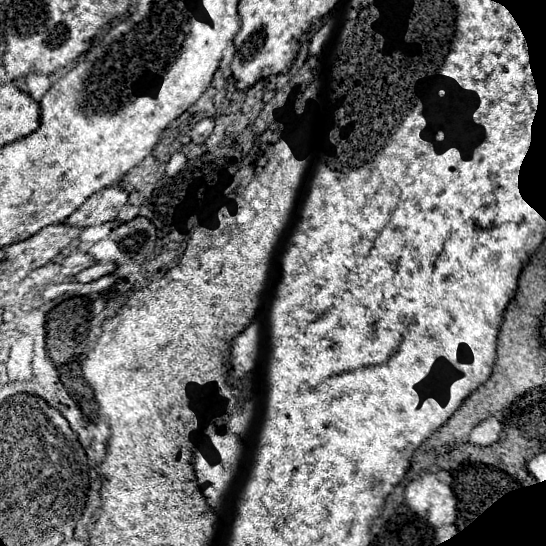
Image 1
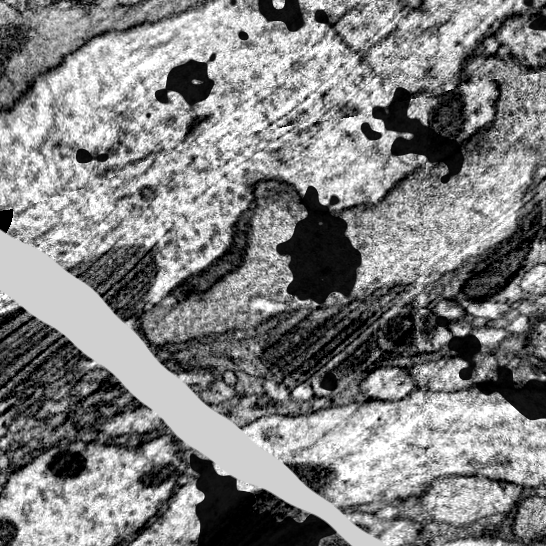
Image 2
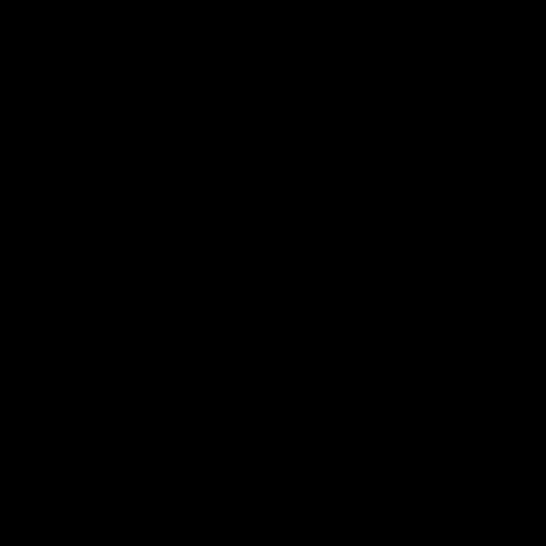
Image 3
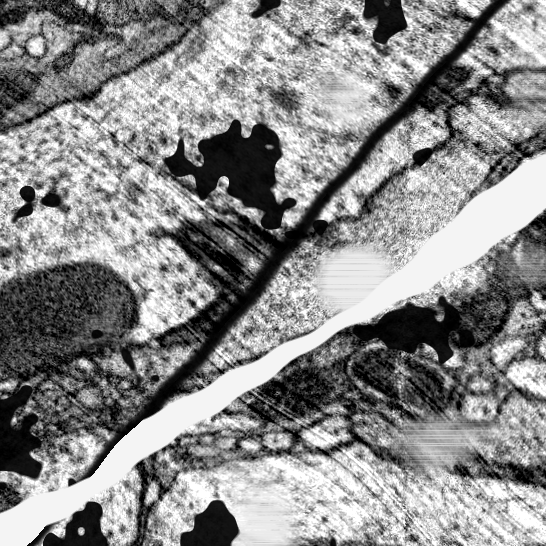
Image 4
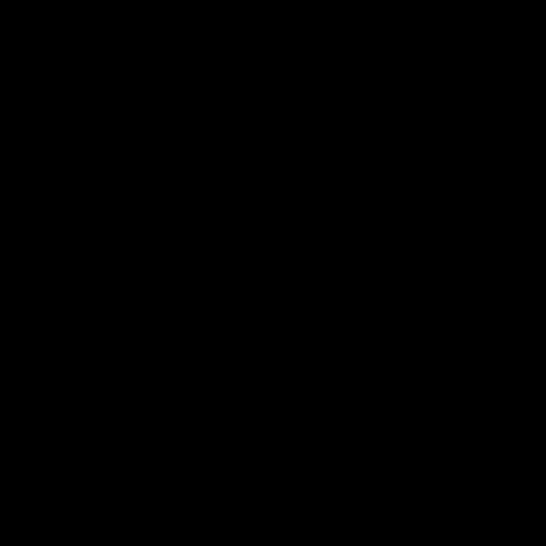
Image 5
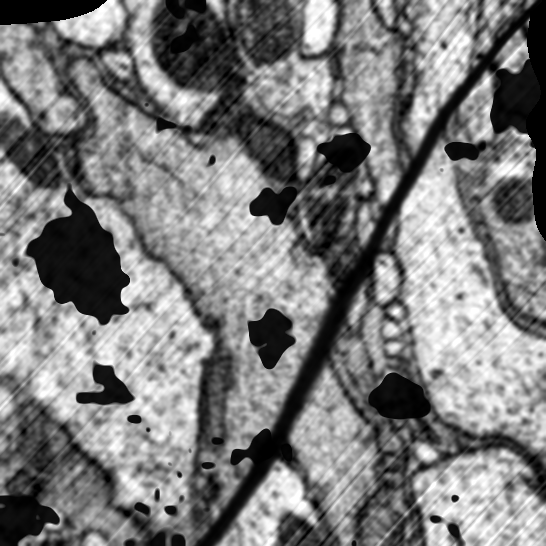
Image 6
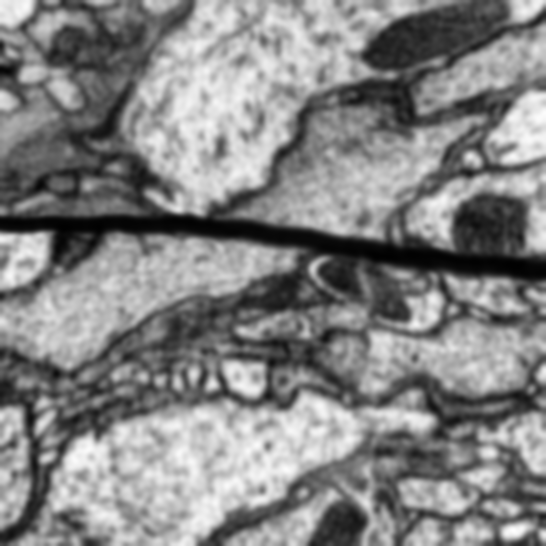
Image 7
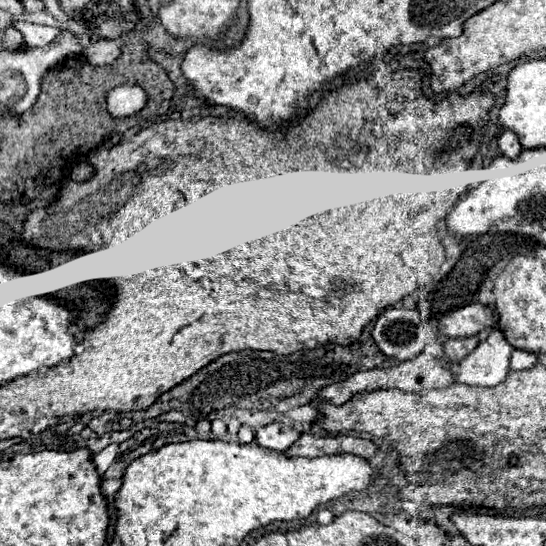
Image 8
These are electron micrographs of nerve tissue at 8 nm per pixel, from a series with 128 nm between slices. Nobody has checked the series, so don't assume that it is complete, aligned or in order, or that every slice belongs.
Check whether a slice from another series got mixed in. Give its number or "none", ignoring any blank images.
none

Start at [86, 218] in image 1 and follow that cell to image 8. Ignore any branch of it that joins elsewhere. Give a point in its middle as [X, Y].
[277, 437]

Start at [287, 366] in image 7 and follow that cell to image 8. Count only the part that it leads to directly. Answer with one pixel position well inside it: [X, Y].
[310, 445]

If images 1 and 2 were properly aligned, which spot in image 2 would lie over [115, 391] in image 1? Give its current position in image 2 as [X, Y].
[506, 205]

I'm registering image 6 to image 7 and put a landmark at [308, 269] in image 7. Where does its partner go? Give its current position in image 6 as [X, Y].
[315, 250]

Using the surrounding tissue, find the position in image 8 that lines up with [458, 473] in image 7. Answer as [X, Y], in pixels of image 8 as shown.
[522, 509]

